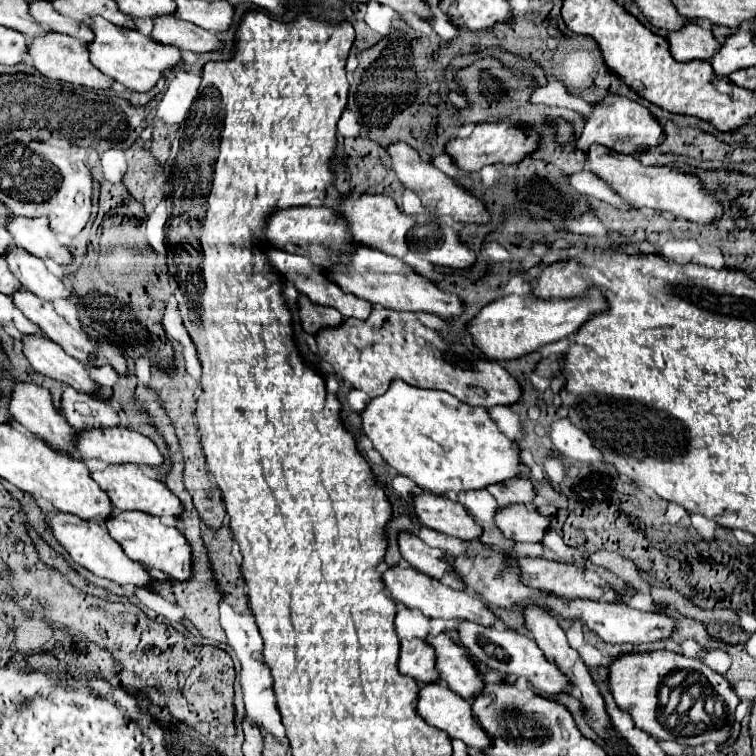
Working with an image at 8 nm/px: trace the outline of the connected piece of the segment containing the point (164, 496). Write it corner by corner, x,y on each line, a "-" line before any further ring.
135,464
107,466
107,470
103,470
103,472
93,472
91,478
101,486
103,492
107,492
113,506
119,510
139,510
139,512
147,512
147,514
159,516
159,518
161,516
179,518
183,512
183,504
179,502
179,498
163,482
147,478
143,474
143,470

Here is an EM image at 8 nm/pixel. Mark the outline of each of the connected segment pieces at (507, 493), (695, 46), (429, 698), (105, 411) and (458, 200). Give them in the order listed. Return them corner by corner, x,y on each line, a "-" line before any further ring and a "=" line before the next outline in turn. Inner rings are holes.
513,478
505,484
493,484
487,490
495,496
499,508
507,508
511,504
533,504
535,498
535,490
529,478
=
695,22
679,32
669,32
669,50
681,62
711,60
717,54
717,48
721,48
721,44
715,40
711,30
705,30
=
435,682
435,684
425,684
419,692
419,714
433,726
439,728
443,732
449,734
449,738
457,738
463,740
469,748
475,750
485,750
491,744
491,738
487,736
487,732
481,728
481,724
473,718
471,714
471,704
467,700
463,700
461,696
457,696
453,690
447,688
447,684
443,682
=
67,386
61,400
63,416
75,430
115,428
121,424
121,418
111,406
111,396
111,388
101,388
99,394
81,394
=
391,144
391,148
387,148
391,162
393,162
393,172
399,176
399,180
415,190
421,196
421,204
423,208
427,208
433,214
441,214
441,216
451,216
455,222
465,222
465,224
487,224
489,222
489,212
485,210
485,204
473,196
471,192
467,192
465,188
461,188
453,178
445,176
443,172
439,172
429,160
421,158
421,154
417,150
413,150
409,144

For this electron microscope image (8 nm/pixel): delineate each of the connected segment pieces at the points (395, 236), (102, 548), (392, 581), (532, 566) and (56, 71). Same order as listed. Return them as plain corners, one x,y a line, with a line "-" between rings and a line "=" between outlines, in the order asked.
369,194
347,196
345,206
335,204
335,210
339,210
345,216
345,220
349,224
349,230
359,244
365,244
367,248
377,248
377,250
381,250
385,254
391,254
391,256
397,256
397,258
403,258
407,254
409,232
417,224
425,224
425,222
433,220
427,214
403,214
397,208
395,200
389,198
389,196
369,196
=
49,512
47,514
47,522
49,528
55,532
55,538
59,540
59,544
67,550
67,554
75,560
75,564
87,568
89,572
93,572
99,578
107,578
119,586
131,584
135,588
141,590
151,590
151,586
155,584
155,578
145,570
143,564
133,562
125,556
123,548
109,536
107,528
103,524
91,524
85,520
79,520
77,516
65,514
65,512
=
395,566
389,568
383,574
383,582
391,594
391,598
407,608
415,608
421,610
427,618
445,618
445,620
467,620
467,622
475,622
481,626
495,626
497,624
497,616
489,610
489,606
481,600
475,598
469,592
457,592
449,586
445,586
443,582
421,574
419,570
411,568
411,566
=
517,558
521,570
519,580
529,588
539,588
555,596
579,596
601,600
603,588
585,580
585,570
545,558
=
49,32
45,36
39,36
31,42
29,46
29,56
33,60
33,66
47,78
51,80
61,80
61,82
71,82
71,84
77,84
77,86
85,86
85,88
91,88
91,90
109,90
113,80
105,74
101,74
89,60
89,50
87,50
87,44
77,40
77,38
71,38
71,36
65,36
65,34
57,34
57,32

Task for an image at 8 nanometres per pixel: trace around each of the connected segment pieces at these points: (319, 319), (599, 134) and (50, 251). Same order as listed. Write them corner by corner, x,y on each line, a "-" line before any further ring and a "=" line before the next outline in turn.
301,296
299,300
299,316
303,322
303,330
313,336
323,328
335,328
345,320
335,308
317,306
317,304
313,306
307,296
=
609,94
605,96
605,100
593,104
593,112
585,116
585,126
583,126
581,136
575,140
575,150
581,150
583,154
587,154
591,144
601,144
617,154
629,154
637,158
641,152
663,144
663,140
665,140
665,134
663,134
661,124
645,106
625,96
=
13,216
7,222
7,230
11,232
11,236
15,238
19,248
27,250
29,254
33,254
37,258
43,258
43,260
51,258
59,264
69,264
73,260
71,250
57,242
57,238
51,232
45,218
31,220
31,218

